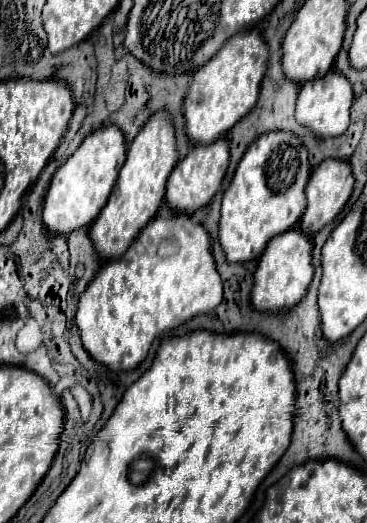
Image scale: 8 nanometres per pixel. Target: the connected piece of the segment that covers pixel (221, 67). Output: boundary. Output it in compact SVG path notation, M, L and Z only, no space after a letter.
M256 31L240 33L226 41L226 45L204 65L200 67L188 93L184 97L184 119L186 119L186 135L194 143L212 143L224 137L242 117L246 117L258 101L260 81L266 73L268 49L262 43Z

